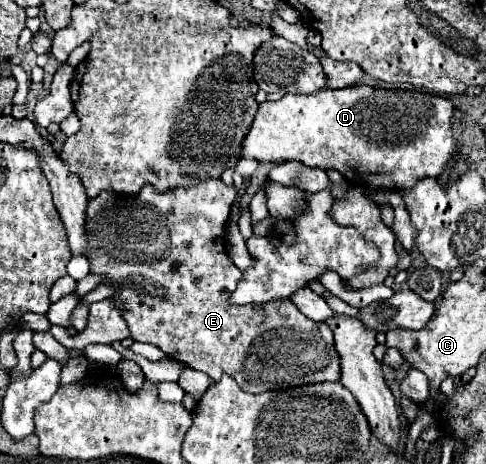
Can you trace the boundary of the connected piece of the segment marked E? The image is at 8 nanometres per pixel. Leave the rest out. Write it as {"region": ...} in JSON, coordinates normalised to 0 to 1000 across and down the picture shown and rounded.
{"region":[[[430,386],[430,390],[405,390],[405,399],[393,399],[385,407],[364,403],[352,412],[319,412],[311,394],[298,394],[294,407],[282,420],[241,420],[233,412],[208,412],[200,425],[179,433],[179,455],[175,455],[175,502],[179,502],[179,558],[187,567],[187,593],[212,593],[216,601],[208,606],[220,619],[237,619],[237,631],[224,640],[228,649],[249,653],[249,675],[253,688],[261,692],[261,705],[270,713],[270,726],[290,739],[315,739],[323,744],[344,769],[381,782],[393,795],[426,804],[438,821],[451,821],[459,804],[479,813],[500,843],[512,847],[545,847],[545,843],[570,843],[570,838],[595,838],[611,830],[632,830],[632,825],[665,825],[665,821],[698,821],[698,765],[685,748],[685,722],[681,709],[665,696],[648,696],[632,688],[595,644],[562,644],[541,657],[475,657],[471,640],[484,627],[484,619],[496,606],[496,584],[475,567],[475,554],[463,537],[463,481],[471,472],[475,442],[484,433],[484,403],[463,399],[455,386]]]}

